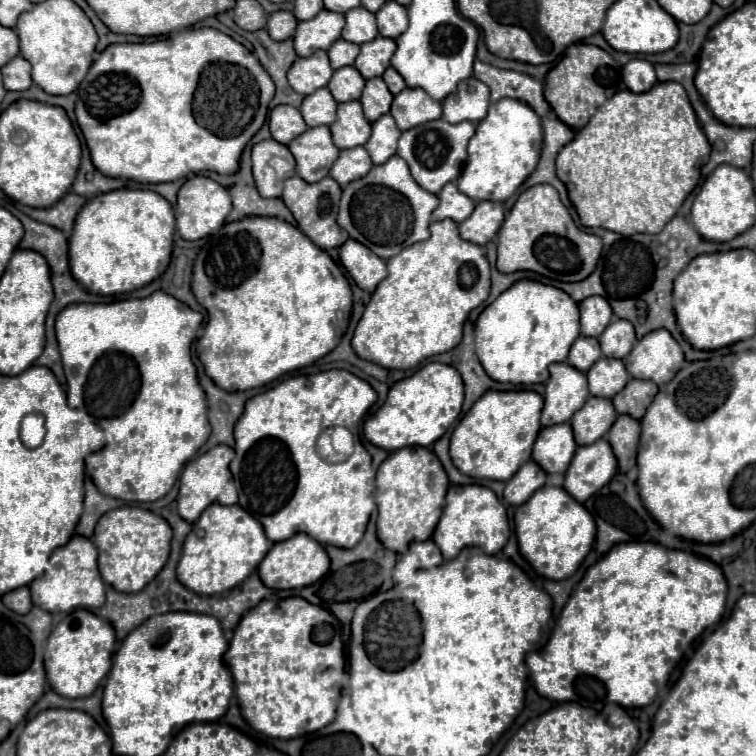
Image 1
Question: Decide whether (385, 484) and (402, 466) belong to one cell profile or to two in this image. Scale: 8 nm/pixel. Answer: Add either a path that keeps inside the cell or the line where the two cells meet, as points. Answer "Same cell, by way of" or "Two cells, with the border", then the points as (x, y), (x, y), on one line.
Same cell, by way of (404, 477)

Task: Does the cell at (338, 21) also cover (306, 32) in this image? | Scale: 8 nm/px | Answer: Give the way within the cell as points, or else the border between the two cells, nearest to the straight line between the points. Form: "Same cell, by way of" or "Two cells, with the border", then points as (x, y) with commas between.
Same cell, by way of (319, 25)

